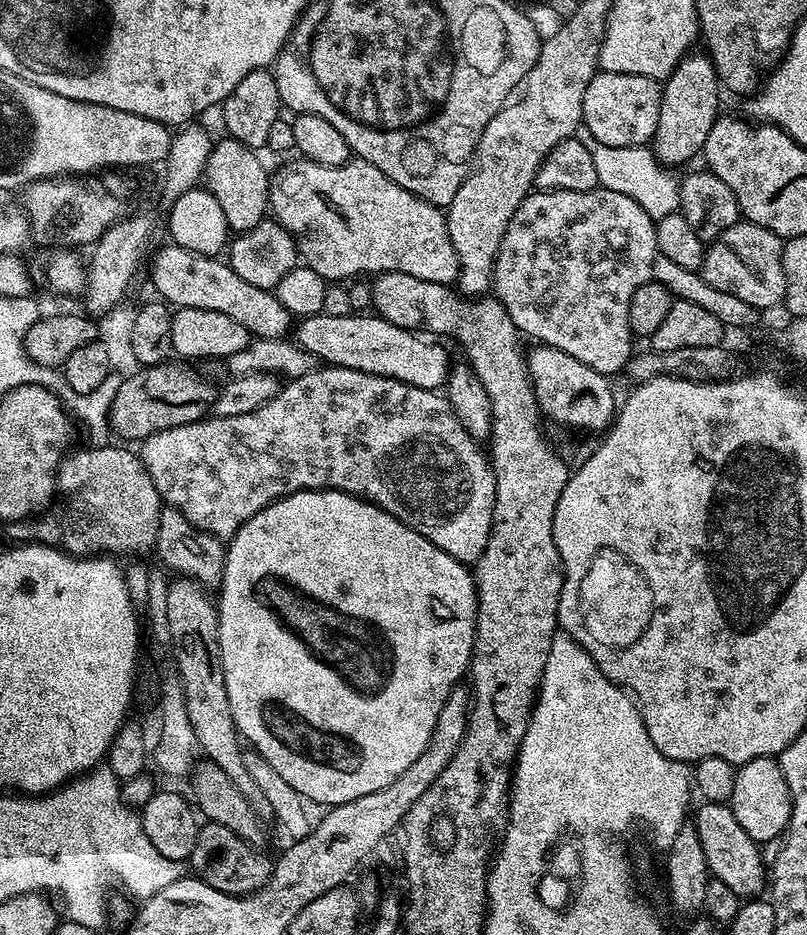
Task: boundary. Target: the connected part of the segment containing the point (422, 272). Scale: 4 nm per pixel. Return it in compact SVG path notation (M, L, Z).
M296 158L293 164L288 164L281 170L280 177L278 177L277 180L275 177L275 179L271 181L268 202L271 215L294 238L299 259L303 261L310 270L322 274L322 278L326 281L348 282L344 280L350 279L351 276L358 275L359 272L372 272L371 274L401 272L402 274L414 274L414 278L422 278L426 282L434 282L438 286L444 286L444 284L450 284L450 286L452 286L456 284L456 275L460 273L460 263L458 262L458 254L450 242L448 221L445 213L441 211L437 205L426 202L414 194L410 194L410 190L398 186L398 182L386 178L386 174L382 174L382 170L378 170L378 166L374 166L370 162L359 158L351 158L348 159L344 165L326 166L320 165L316 161Z

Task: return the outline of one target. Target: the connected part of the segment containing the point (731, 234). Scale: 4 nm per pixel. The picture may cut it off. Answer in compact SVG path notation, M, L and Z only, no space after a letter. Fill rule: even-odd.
M741 222L730 226L717 240L705 247L700 277L714 290L735 294L750 306L767 310L783 305L786 294L786 270L782 268L784 240L778 234L757 224Z

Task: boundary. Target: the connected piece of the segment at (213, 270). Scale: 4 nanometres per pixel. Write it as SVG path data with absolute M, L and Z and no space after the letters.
M168 242L166 246L152 260L152 284L161 301L167 302L176 308L197 308L198 310L218 310L218 314L227 314L234 318L234 322L242 322L246 330L251 332L253 337L262 339L278 339L287 337L294 328L294 317L278 302L275 291L258 286L250 286L243 278L238 278L234 270L223 259L214 256L203 256L194 254L182 246Z

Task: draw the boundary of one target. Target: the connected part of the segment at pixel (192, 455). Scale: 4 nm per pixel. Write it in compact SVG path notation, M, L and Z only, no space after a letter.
M324 366L315 372L310 372L296 379L289 379L281 387L279 396L275 396L273 400L268 400L266 406L262 406L250 414L238 414L234 418L216 416L186 426L162 430L143 441L140 448L142 450L139 449L138 455L144 461L145 467L148 468L150 478L153 479L154 486L157 487L163 503L180 511L196 528L201 528L203 532L217 536L219 540L225 542L231 540L232 536L247 520L254 518L254 514L258 514L276 500L295 492L318 490L319 488L333 488L351 496L358 496L370 504L377 504L382 510L386 510L394 518L398 518L398 522L402 522L410 530L422 534L427 540L434 542L434 546L438 546L438 550L446 550L446 554L450 554L450 558L454 558L465 566L475 565L480 555L486 550L486 542L492 533L496 479L485 449L483 452L480 449L483 447L476 439L470 434L466 434L462 422L458 422L454 410L439 391L410 386L406 382L398 382L394 378L375 376L349 368Z

